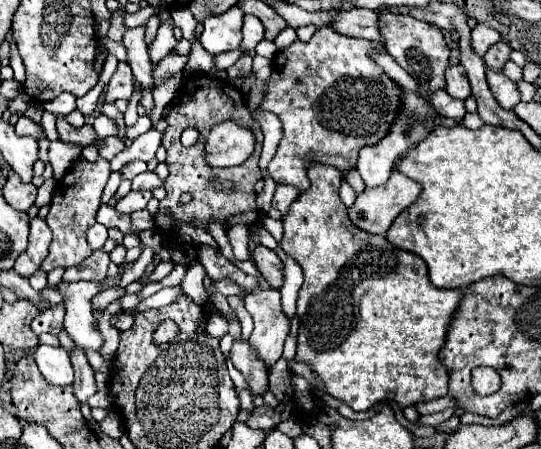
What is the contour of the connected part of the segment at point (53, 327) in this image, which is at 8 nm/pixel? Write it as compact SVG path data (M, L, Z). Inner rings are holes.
M59 303L55 305L53 309L47 309L47 311L41 311L33 323L31 323L31 329L35 335L41 335L41 333L53 333L57 335L61 329L63 329L63 315L65 315L65 307Z

